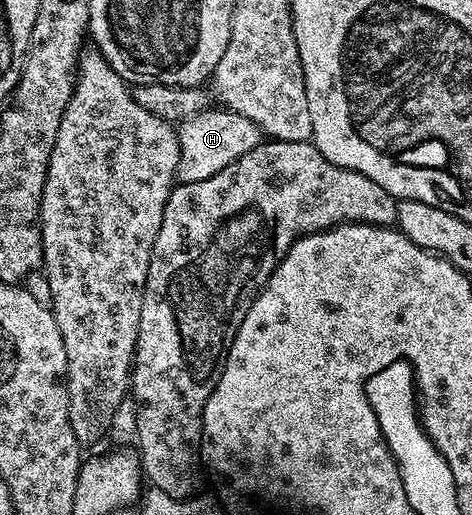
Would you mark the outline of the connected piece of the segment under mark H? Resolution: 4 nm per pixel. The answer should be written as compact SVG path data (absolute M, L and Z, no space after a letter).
M224 107L207 108L199 115L180 122L176 130L181 144L177 181L183 185L211 179L211 175L223 171L223 167L235 163L235 159L247 155L247 151L251 151L263 141L261 128L251 123L251 119L238 113L231 113Z

